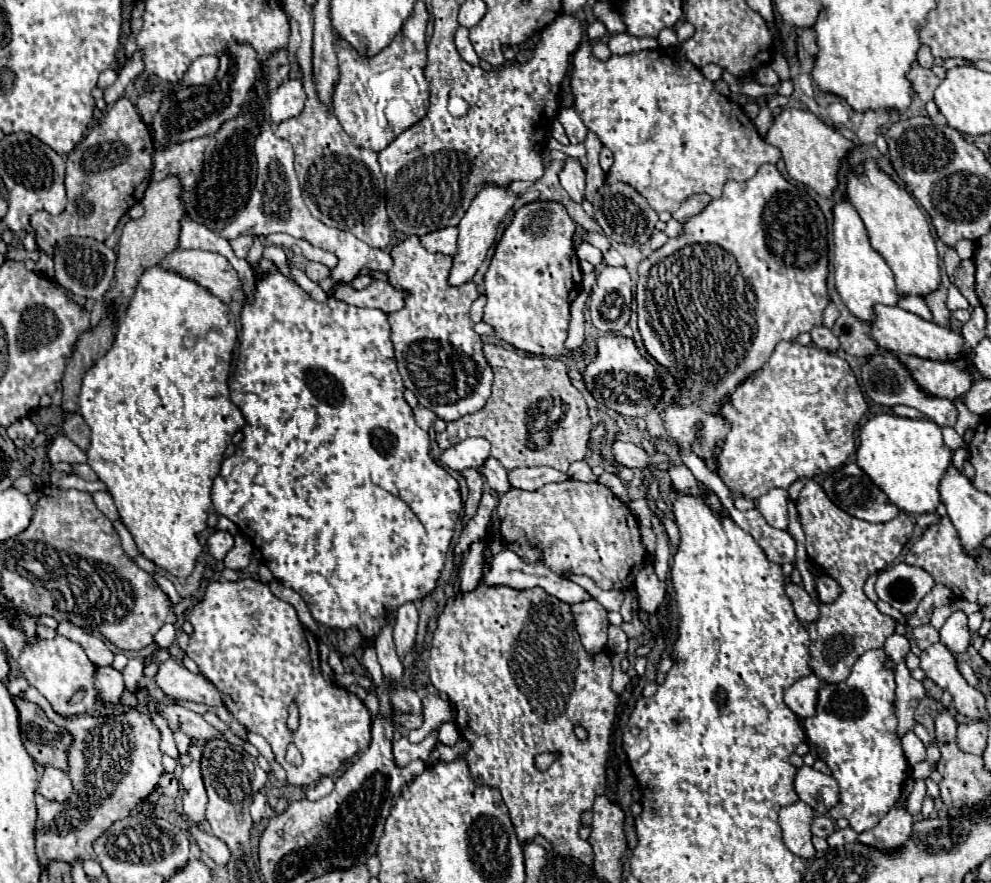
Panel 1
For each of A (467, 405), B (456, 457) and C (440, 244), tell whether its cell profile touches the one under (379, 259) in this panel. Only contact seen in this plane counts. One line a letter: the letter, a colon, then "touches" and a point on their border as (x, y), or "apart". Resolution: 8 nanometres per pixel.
A: touches (391, 259)
B: apart
C: apart

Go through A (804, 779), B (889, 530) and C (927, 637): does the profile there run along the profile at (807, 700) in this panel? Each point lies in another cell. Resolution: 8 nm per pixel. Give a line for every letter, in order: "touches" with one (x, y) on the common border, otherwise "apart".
A: apart
B: touches (817, 677)
C: apart

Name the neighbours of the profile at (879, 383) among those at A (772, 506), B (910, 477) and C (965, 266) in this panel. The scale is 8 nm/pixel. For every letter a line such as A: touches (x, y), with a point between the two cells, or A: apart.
A: apart
B: touches (932, 420)
C: apart

